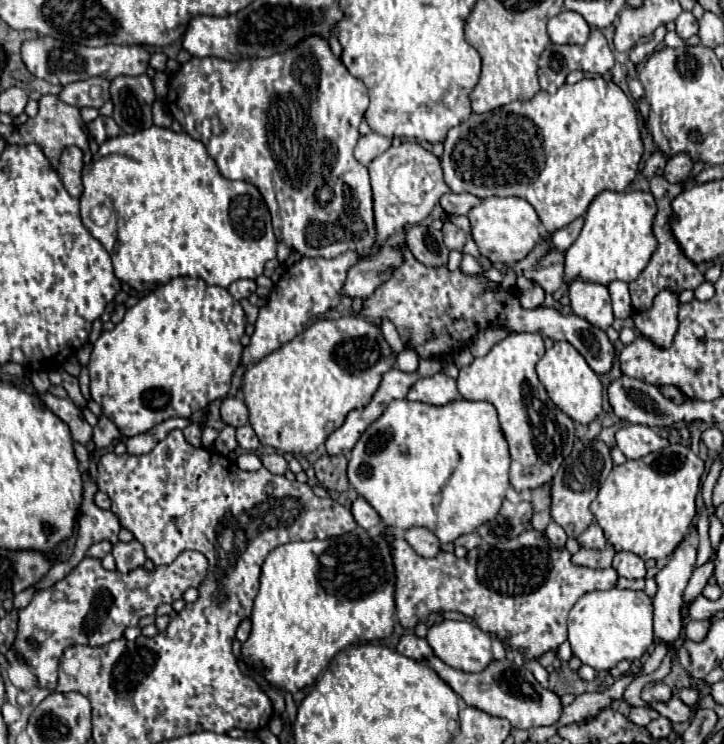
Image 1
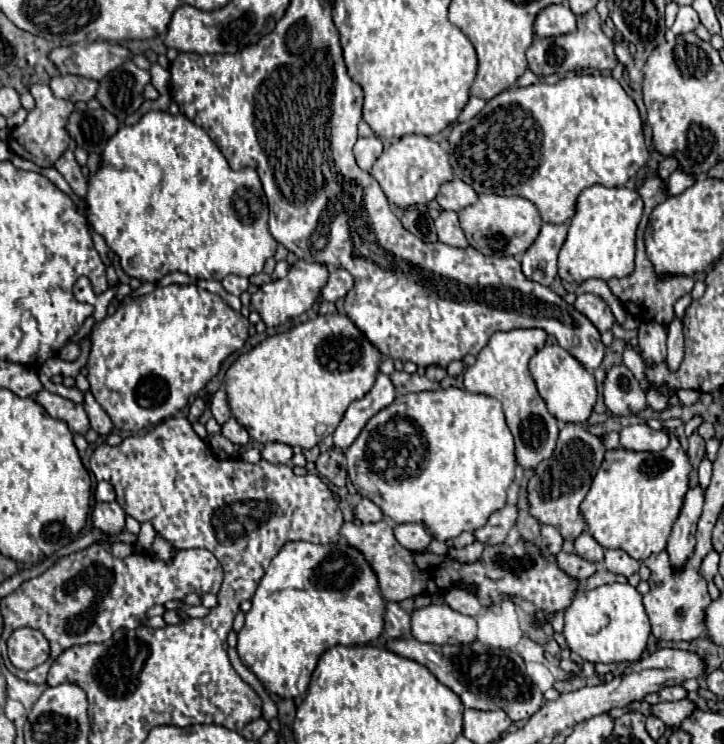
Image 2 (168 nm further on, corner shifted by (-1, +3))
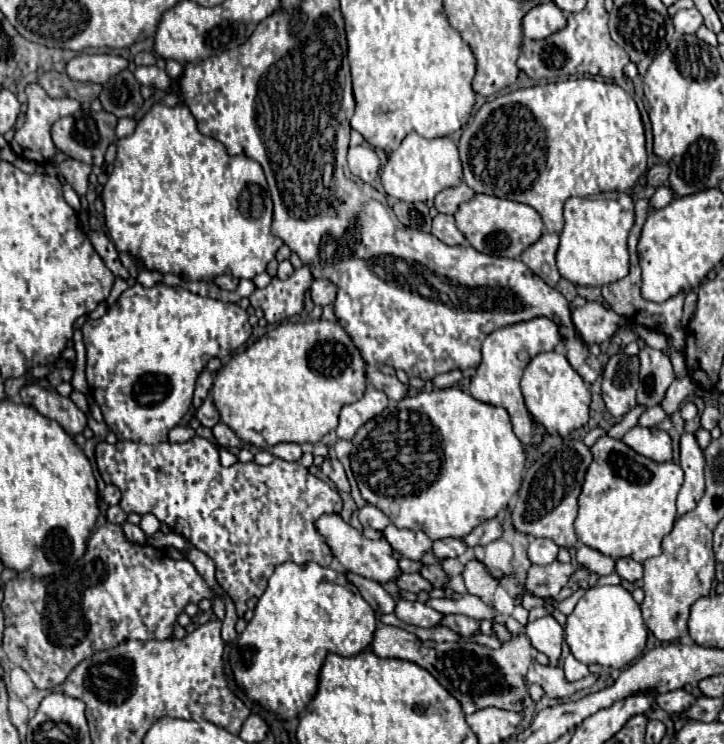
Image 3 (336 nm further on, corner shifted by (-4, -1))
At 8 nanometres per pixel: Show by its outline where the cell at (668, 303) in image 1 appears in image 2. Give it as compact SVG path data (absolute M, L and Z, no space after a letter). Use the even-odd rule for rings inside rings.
M650 320L638 326L638 346L642 350L642 358L648 364L658 364L666 360L666 338L668 338L666 324Z

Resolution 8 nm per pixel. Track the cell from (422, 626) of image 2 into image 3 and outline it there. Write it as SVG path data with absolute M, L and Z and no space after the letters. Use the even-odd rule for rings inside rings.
M397 600L395 616L405 624L415 624L415 626L425 626L425 628L437 626L441 622L441 618L443 618L443 614L429 608L427 604L407 602L407 600Z

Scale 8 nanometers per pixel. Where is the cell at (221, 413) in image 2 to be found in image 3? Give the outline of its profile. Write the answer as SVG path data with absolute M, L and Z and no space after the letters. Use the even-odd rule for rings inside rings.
M207 396L205 400L203 400L203 404L195 410L195 418L201 422L201 426L205 426L205 428L213 428L217 422L219 422L219 412L217 412L217 408L213 406L213 400L211 400L211 396Z

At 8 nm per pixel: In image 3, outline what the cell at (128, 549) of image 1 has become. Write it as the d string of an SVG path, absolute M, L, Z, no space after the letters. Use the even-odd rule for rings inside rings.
M143 514L143 518L141 518L141 524L139 524L141 528L143 528L143 532L145 534L149 534L149 536L153 536L155 532L159 532L159 520L153 516L153 514Z

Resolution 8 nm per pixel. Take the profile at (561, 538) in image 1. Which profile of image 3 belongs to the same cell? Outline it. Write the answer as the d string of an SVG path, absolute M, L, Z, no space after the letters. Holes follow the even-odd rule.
M531 538L529 548L527 548L527 554L529 554L531 564L545 566L545 564L551 564L557 558L557 550L559 548L557 548L557 544L553 540L547 540L547 538Z

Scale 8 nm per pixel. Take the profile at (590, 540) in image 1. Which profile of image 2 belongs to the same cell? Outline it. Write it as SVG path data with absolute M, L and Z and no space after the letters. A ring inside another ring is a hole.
M582 532L574 540L574 548L576 548L578 556L582 556L586 560L592 560L592 562L602 562L602 558L604 558L604 548L588 532Z

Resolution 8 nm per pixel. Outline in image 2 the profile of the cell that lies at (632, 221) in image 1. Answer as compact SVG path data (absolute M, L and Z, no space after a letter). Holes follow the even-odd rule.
M590 186L578 196L576 214L568 228L568 238L558 256L558 276L564 282L582 284L588 278L610 280L624 278L634 272L636 228L644 202L636 190Z

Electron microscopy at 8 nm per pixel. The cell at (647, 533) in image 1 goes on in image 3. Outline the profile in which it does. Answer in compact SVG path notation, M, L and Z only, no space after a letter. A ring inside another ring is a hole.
M607 434L591 446L591 454L593 462L579 494L577 540L613 560L629 556L643 562L659 556L661 540L671 532L677 518L675 498L683 484L683 470L675 462L653 462Z

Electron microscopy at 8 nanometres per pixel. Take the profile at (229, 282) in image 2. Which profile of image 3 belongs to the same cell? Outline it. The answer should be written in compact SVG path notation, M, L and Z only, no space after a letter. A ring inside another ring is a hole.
M223 274L223 276L217 276L215 278L215 284L221 288L221 290L235 290L237 284L239 284L239 278L231 276L231 274Z

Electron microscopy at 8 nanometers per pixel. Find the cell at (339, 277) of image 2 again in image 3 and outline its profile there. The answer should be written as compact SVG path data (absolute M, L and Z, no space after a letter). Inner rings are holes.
M313 280L313 284L311 284L311 300L317 306L331 304L335 300L335 294L337 294L337 288L329 280Z

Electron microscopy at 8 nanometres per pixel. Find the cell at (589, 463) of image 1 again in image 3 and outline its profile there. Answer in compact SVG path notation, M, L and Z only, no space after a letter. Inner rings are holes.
M563 440L545 452L523 474L519 500L511 508L513 528L533 538L549 538L557 546L571 548L577 544L573 522L577 516L577 498L581 492L583 476L591 464L591 450L581 440Z

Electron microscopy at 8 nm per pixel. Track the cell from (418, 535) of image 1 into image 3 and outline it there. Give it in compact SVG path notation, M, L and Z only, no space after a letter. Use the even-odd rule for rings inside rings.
M389 524L383 530L383 536L387 538L387 542L391 544L391 548L395 552L399 552L403 558L409 558L413 562L421 560L421 556L431 550L431 540L427 538L425 532L413 532L413 530L399 530L393 524Z

